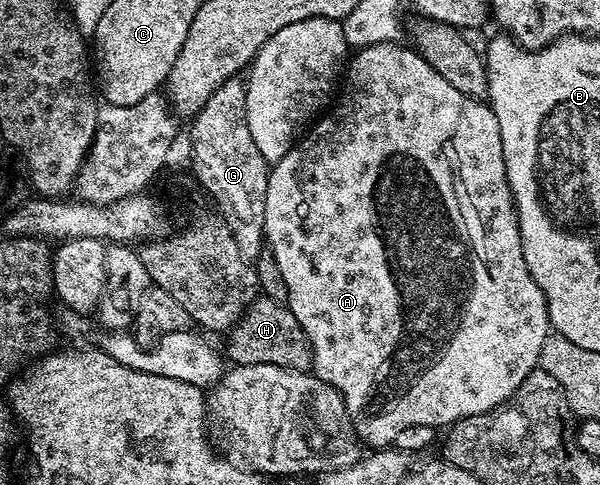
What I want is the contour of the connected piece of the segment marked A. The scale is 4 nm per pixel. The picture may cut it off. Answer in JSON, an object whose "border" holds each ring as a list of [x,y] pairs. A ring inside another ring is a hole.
{"border":[[[400,42],[377,44],[359,48],[349,57],[344,83],[328,111],[321,118],[315,119],[312,127],[295,143],[294,148],[288,150],[288,154],[284,154],[284,158],[280,158],[271,167],[264,210],[260,217],[262,232],[270,243],[267,244],[268,250],[276,258],[276,266],[280,266],[284,286],[288,286],[286,304],[292,310],[296,322],[300,322],[310,343],[313,375],[319,376],[342,395],[350,425],[354,427],[359,441],[370,450],[391,447],[396,434],[400,434],[400,430],[407,426],[432,426],[442,430],[457,420],[479,416],[498,404],[503,404],[518,389],[520,382],[524,382],[524,378],[528,378],[528,374],[539,367],[541,346],[544,345],[546,336],[552,332],[546,299],[524,262],[518,218],[514,215],[514,199],[506,178],[500,122],[496,114],[486,100],[474,100],[468,94],[460,94],[456,86],[451,86],[446,79],[440,78],[440,74],[436,74],[436,70],[432,70],[432,66],[428,66],[418,51],[403,46]],[[490,250],[492,280],[486,276],[488,272],[478,272],[476,298],[460,298],[458,268],[462,254],[490,254]]]}

